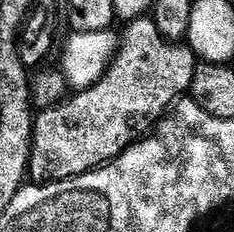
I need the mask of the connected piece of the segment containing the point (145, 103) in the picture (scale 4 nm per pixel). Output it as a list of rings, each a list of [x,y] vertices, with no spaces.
[[[152,18],[128,21],[124,28],[117,57],[109,63],[109,69],[103,78],[99,78],[99,82],[95,82],[95,86],[82,88],[53,108],[36,113],[27,173],[32,183],[52,184],[54,180],[70,180],[108,164],[146,135],[166,115],[171,101],[176,102],[188,93],[199,63],[193,49],[181,42],[165,40],[163,34],[157,32]]]

